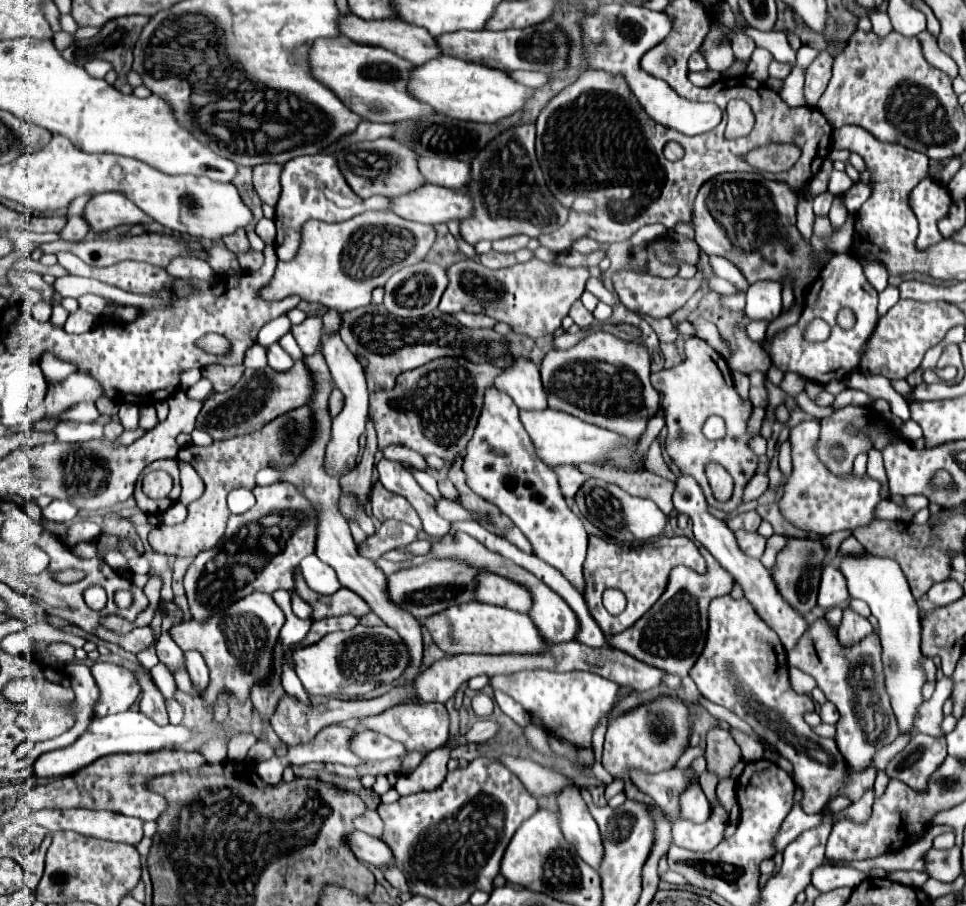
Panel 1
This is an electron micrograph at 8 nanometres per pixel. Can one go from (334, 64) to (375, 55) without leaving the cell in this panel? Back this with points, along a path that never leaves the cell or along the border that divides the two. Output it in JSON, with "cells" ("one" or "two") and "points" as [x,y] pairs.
{"cells":"one","points":[[354,58]]}

